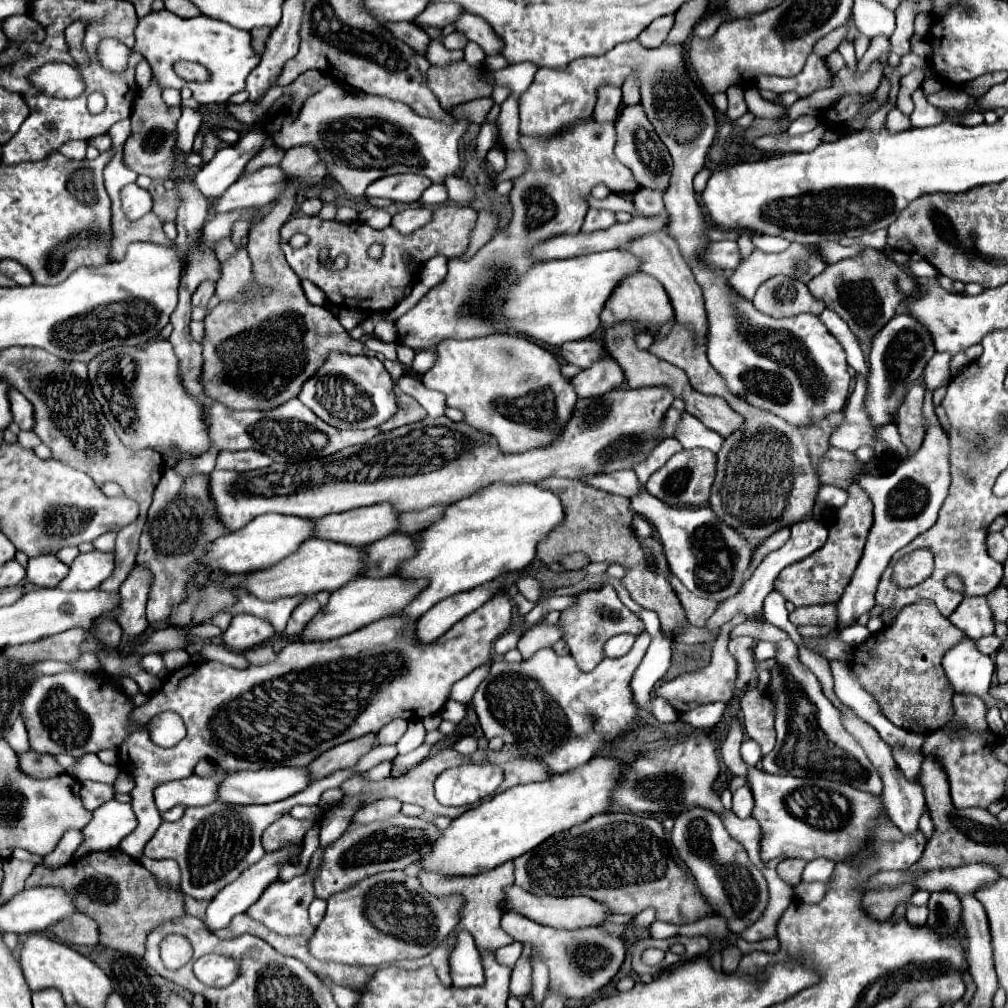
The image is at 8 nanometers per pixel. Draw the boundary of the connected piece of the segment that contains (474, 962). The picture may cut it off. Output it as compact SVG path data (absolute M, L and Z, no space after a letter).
M465 930L457 934L457 944L449 954L449 972L455 988L469 988L485 982L479 950L475 948L473 936Z

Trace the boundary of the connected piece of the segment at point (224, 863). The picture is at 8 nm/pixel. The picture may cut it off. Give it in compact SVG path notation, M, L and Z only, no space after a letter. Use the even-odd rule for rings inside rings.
M393 744L375 746L353 768L337 770L337 772L321 778L321 780L315 780L303 792L299 792L299 794L295 794L291 798L285 798L281 802L263 804L263 806L259 806L259 804L225 806L223 802L213 802L213 804L201 806L201 808L187 808L181 820L161 822L155 836L147 842L143 854L157 860L175 859L179 864L179 868L181 868L181 888L183 888L183 892L197 898L197 900L211 900L223 886L233 882L251 862L261 860L261 856L265 854L265 850L261 846L261 834L269 824L273 824L277 818L287 814L295 804L307 804L307 806L319 804L321 794L325 790L329 790L329 788L339 788L341 782L345 782L345 778L349 778L349 774L367 772L369 768L377 766L379 762L393 760L395 756L397 756L397 748Z

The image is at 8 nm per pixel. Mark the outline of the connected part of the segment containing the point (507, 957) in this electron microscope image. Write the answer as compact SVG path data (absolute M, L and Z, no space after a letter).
M513 942L513 944L509 944L509 946L503 946L503 948L495 950L495 958L497 958L499 964L513 968L515 962L517 962L517 958L521 956L521 950L523 950L521 942Z

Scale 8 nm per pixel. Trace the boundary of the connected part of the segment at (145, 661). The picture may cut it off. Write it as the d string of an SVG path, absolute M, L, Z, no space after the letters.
M147 654L147 656L141 656L141 660L139 660L139 666L141 666L145 672L153 674L153 676L157 676L161 670L165 670L163 658L161 658L159 654Z

